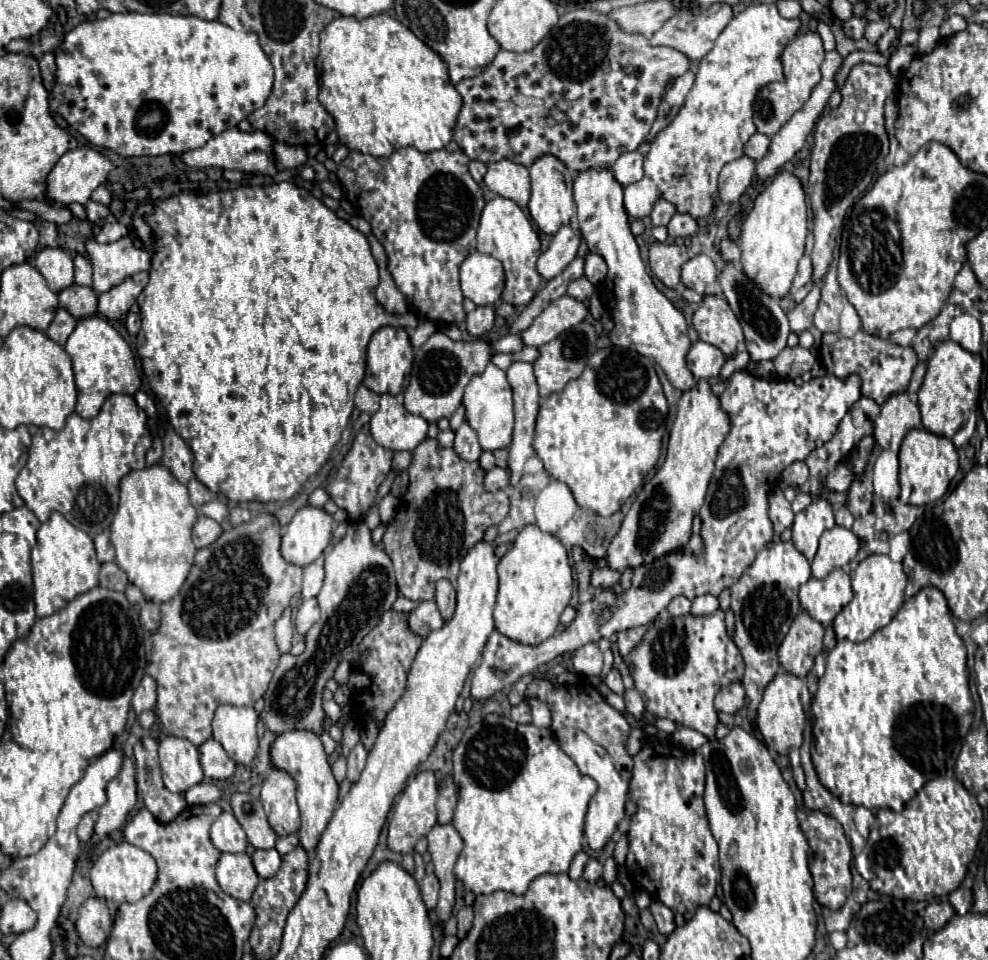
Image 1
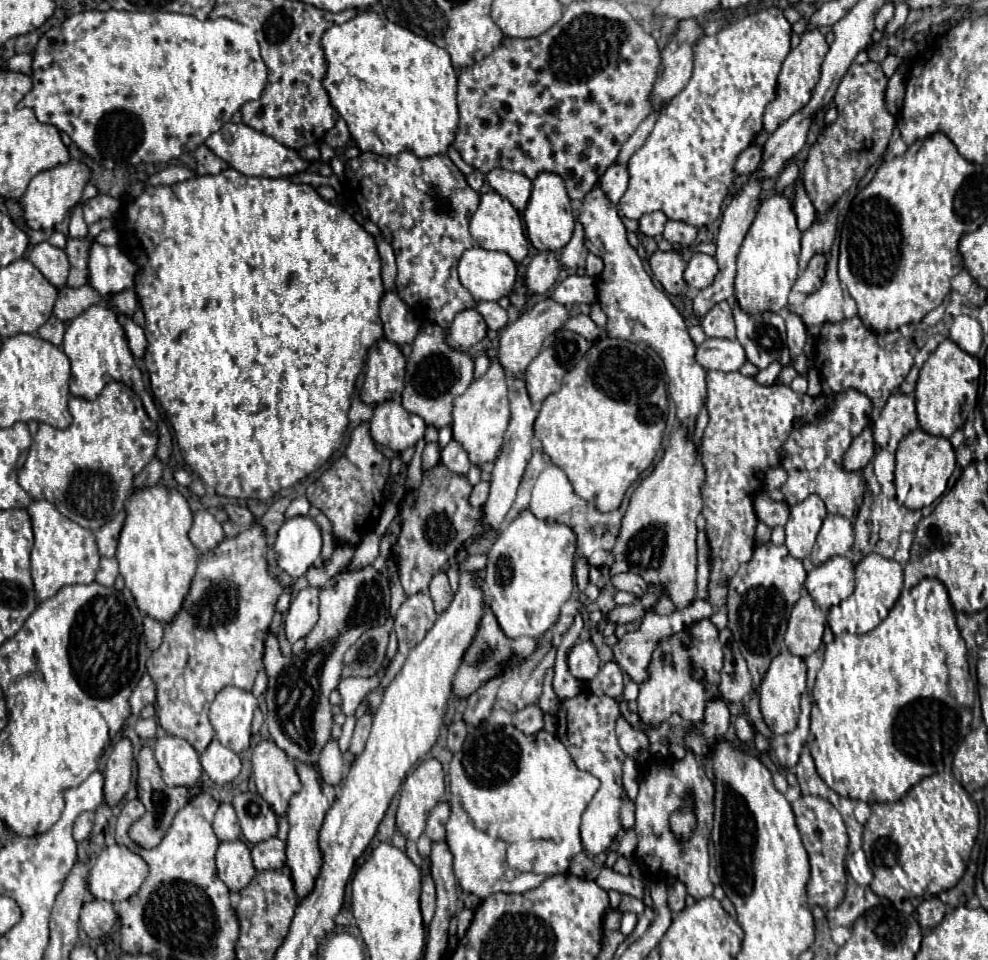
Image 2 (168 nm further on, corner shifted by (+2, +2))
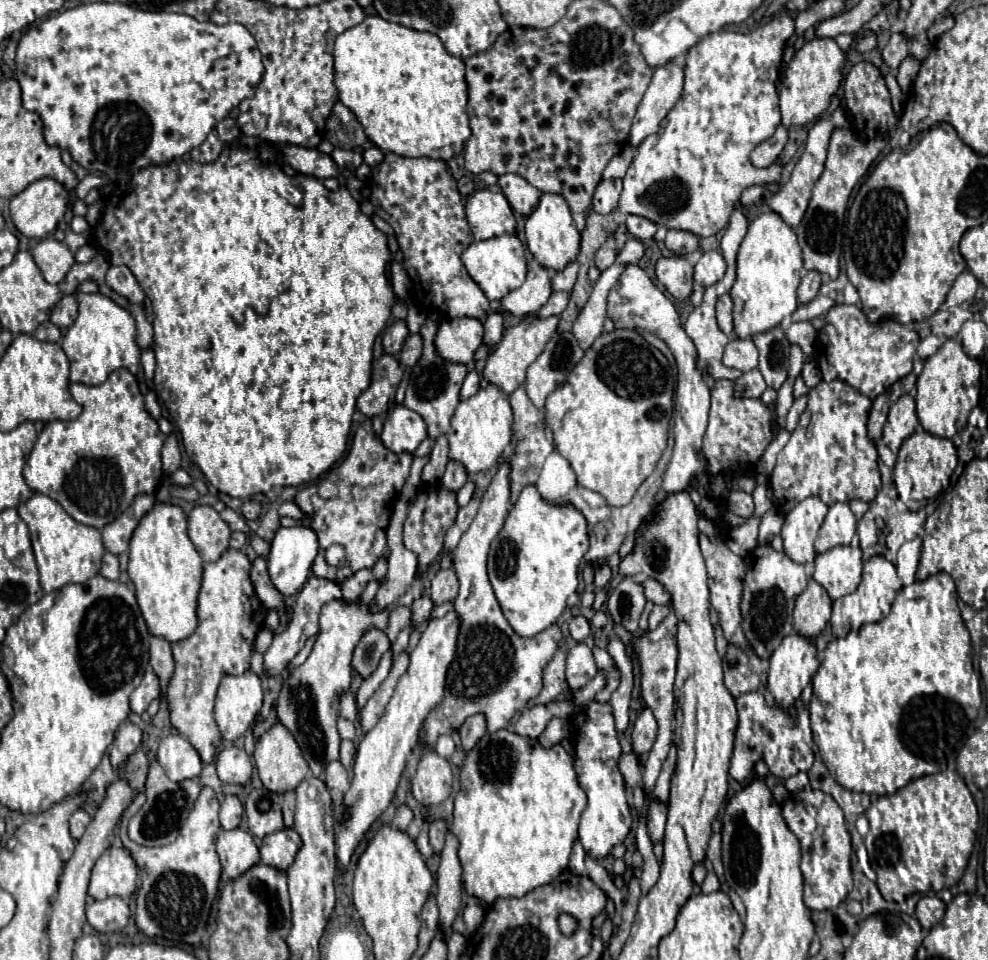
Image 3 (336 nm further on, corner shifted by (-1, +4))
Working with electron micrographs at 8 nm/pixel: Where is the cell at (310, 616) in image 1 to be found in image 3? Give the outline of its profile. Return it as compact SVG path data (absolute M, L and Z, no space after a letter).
M310 576L306 580L306 584L302 586L302 590L296 596L296 610L290 616L290 626L286 626L284 632L274 634L274 642L264 652L264 674L266 676L282 674L282 670L290 664L290 660L302 650L306 638L314 636L318 632L318 616L320 616L322 604L326 604L330 600L340 600L340 596L342 596L342 592L340 592L340 584L338 582L316 578L316 576Z

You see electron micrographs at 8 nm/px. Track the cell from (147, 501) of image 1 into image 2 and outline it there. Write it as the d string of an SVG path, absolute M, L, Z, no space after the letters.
M155 484L135 490L127 500L125 522L117 544L119 574L137 606L159 622L167 622L177 614L197 568L197 548L187 536L191 524L191 506L177 488Z

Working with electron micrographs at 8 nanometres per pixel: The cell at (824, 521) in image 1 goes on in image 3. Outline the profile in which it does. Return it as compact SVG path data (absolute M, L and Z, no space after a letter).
M812 496L796 504L794 510L786 514L780 536L784 540L784 552L788 554L788 558L798 564L806 564L816 558L814 540L818 536L826 512L828 506L820 498Z

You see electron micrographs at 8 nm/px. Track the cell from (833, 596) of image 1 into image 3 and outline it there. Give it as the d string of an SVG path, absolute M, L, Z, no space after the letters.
M858 544L836 546L816 556L814 580L826 588L832 600L856 590L862 576L862 550Z

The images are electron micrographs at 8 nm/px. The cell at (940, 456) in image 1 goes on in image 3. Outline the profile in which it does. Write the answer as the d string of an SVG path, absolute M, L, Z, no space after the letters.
M916 432L904 444L900 446L898 460L894 464L892 480L896 484L900 500L908 506L908 510L920 510L926 506L926 500L932 494L938 494L940 490L948 488L950 476L958 464L956 446L948 438L938 438L928 432Z

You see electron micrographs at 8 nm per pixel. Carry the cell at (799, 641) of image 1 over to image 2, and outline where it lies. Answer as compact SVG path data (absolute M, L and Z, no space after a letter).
M803 592L789 616L789 628L785 632L785 644L795 656L807 658L819 646L825 630L825 614L815 606L813 598Z

